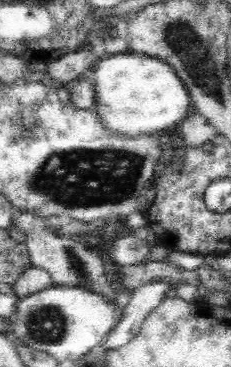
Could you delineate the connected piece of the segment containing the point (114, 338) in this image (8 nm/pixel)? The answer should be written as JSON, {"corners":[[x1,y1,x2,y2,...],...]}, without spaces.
{"corners":[[163,283,146,284,136,289,128,299,120,321,111,329,103,340,102,350,110,351,125,346,137,336,149,308,159,305,171,285]]}

